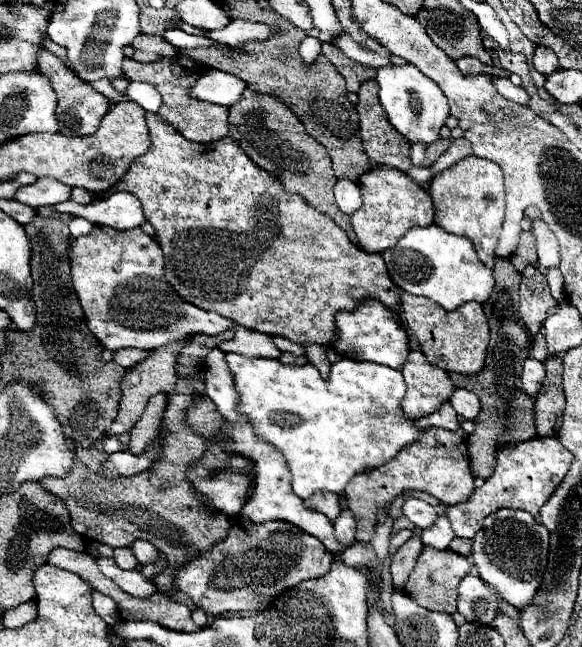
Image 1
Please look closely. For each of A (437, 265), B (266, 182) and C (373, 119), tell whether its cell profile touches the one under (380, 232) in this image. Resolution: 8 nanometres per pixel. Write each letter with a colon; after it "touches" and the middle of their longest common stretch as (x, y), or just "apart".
A: touches (405, 233)
B: touches (365, 251)
C: touches (390, 165)

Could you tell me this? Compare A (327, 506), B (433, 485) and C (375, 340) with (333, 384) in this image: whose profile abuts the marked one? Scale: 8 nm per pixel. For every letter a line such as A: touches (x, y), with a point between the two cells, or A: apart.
A: touches (324, 492)
B: touches (370, 469)
C: touches (371, 361)

